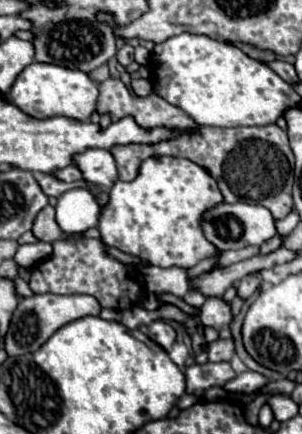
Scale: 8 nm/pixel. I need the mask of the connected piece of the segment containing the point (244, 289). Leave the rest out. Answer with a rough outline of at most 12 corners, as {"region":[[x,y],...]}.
{"region":[[256,273],[238,281],[238,297],[248,299],[260,285]]}

